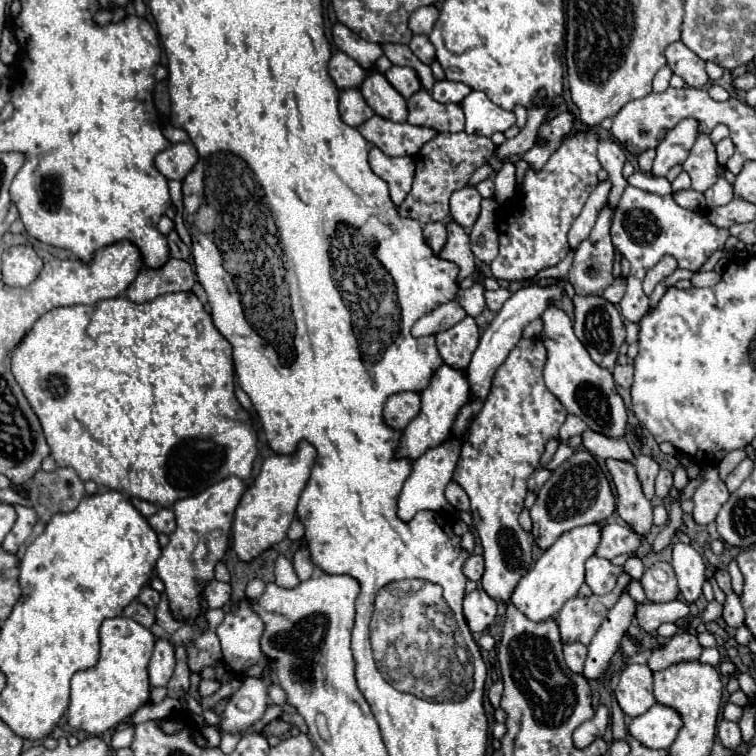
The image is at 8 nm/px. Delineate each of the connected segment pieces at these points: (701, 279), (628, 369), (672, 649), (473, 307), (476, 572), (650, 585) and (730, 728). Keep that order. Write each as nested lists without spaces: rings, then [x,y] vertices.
[[[695,272],[691,276],[691,284],[695,288],[703,288],[703,286],[715,286],[721,280],[721,276],[717,272]]]
[[[617,364],[615,370],[613,370],[613,378],[619,386],[631,388],[631,384],[633,384],[633,364],[625,364],[625,366]]]
[[[683,630],[683,632],[677,632],[673,638],[669,638],[663,648],[653,650],[647,666],[653,672],[663,670],[669,664],[677,664],[683,660],[697,660],[701,656],[701,652],[703,652],[703,648],[701,648],[697,636]]]
[[[481,270],[473,272],[473,286],[471,288],[457,292],[457,302],[465,308],[465,312],[469,316],[477,316],[485,308],[485,298],[483,298],[485,290],[483,290],[483,284],[479,282],[479,274],[481,274]]]
[[[471,554],[465,564],[463,564],[463,574],[469,578],[469,580],[475,580],[479,582],[481,576],[483,576],[483,556],[477,556],[477,554]]]
[[[657,562],[645,570],[641,578],[649,602],[671,602],[679,596],[677,578],[669,562]]]
[[[721,720],[717,724],[717,738],[721,740],[721,744],[729,750],[735,750],[741,744],[741,732],[739,732],[739,724],[737,722],[729,722],[729,720]]]

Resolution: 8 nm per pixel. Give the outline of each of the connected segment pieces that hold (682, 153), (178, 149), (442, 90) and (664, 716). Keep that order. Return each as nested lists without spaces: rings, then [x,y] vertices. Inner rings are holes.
[[[695,118],[681,120],[657,146],[657,156],[653,162],[653,174],[665,176],[675,164],[683,164],[689,156],[689,150],[697,138],[699,122]]]
[[[191,142],[173,144],[155,158],[157,170],[169,180],[183,180],[195,162],[197,162],[197,150]]]
[[[441,80],[435,82],[431,96],[441,102],[441,104],[461,104],[463,98],[471,92],[469,86],[461,84],[461,82],[449,82],[449,80]]]
[[[655,704],[645,714],[633,718],[629,734],[637,738],[643,746],[661,750],[669,748],[681,730],[681,714],[669,706]]]

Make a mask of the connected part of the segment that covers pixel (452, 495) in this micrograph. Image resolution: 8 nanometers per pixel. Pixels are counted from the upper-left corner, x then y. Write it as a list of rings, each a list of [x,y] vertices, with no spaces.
[[[449,482],[445,488],[445,498],[447,502],[457,508],[457,510],[469,510],[469,496],[465,494],[465,490],[457,484],[457,482]]]

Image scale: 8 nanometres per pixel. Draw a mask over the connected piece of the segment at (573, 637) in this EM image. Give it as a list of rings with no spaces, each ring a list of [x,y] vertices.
[[[623,572],[617,578],[617,586],[613,592],[603,594],[603,596],[587,596],[587,598],[571,598],[563,604],[561,612],[557,614],[557,624],[561,632],[563,642],[581,642],[589,644],[595,632],[599,630],[605,614],[617,604],[617,598],[625,592],[627,584],[631,582],[631,576]]]

